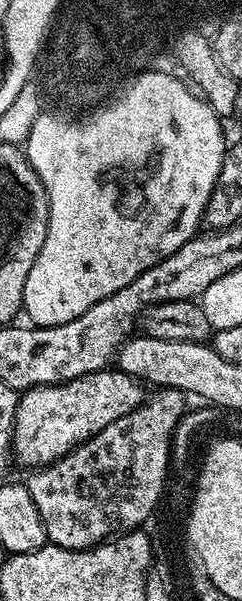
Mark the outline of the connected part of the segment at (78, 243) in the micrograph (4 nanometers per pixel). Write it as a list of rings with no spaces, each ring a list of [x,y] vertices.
[[[150,69],[137,73],[137,78],[133,77],[111,101],[83,116],[64,117],[57,112],[41,112],[34,120],[34,128],[30,131],[26,143],[26,153],[42,184],[48,189],[48,227],[46,240],[42,240],[42,252],[38,252],[34,268],[30,268],[30,276],[26,276],[24,285],[22,310],[25,315],[28,313],[27,321],[33,326],[61,326],[82,316],[82,312],[98,304],[98,300],[106,300],[106,296],[126,288],[126,284],[130,284],[130,280],[146,272],[146,268],[178,252],[178,248],[182,248],[182,244],[186,244],[191,238],[195,238],[201,229],[204,210],[208,207],[208,201],[216,187],[226,153],[224,130],[220,127],[222,118],[221,115],[214,113],[212,107],[187,81],[179,82],[172,74],[159,74],[158,71]]]

